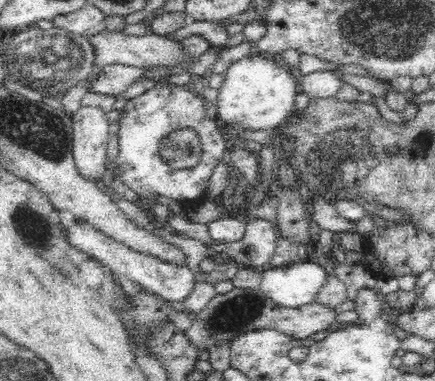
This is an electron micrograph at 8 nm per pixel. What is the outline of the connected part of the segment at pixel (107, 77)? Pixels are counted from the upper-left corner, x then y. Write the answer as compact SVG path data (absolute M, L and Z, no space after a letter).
M106 65L100 68L99 77L95 81L91 81L88 91L99 93L99 95L118 96L129 89L137 79L145 78L146 70L145 67L135 67L133 65Z

